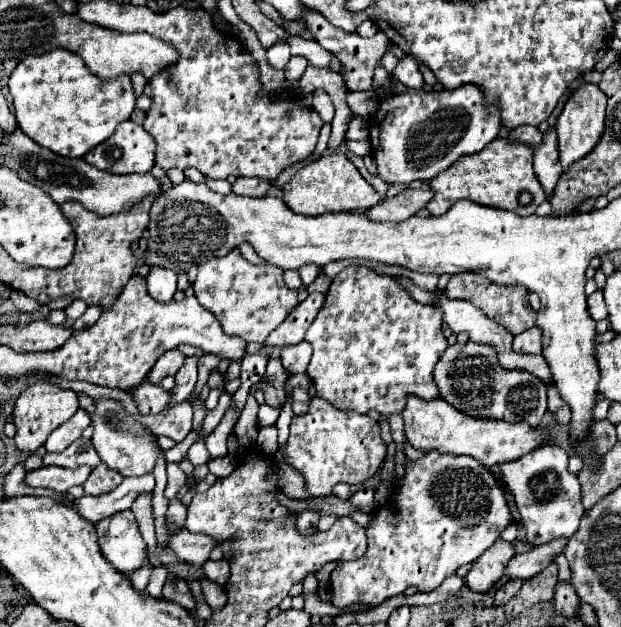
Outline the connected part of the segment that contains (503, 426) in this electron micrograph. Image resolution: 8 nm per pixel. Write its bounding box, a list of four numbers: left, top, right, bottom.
[401,397,547,467]

